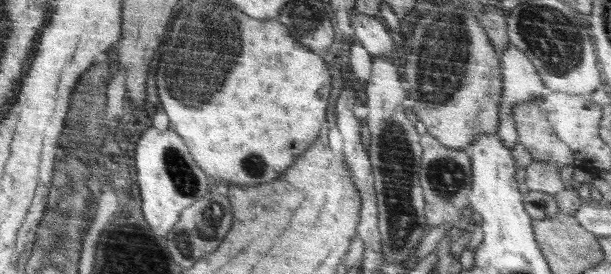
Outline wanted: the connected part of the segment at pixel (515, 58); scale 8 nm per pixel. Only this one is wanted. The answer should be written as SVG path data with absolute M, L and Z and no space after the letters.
M509 43L500 60L503 63L504 96L500 105L500 130L497 134L507 148L513 149L518 143L518 130L512 109L516 104L534 101L544 92L542 77L526 54Z

